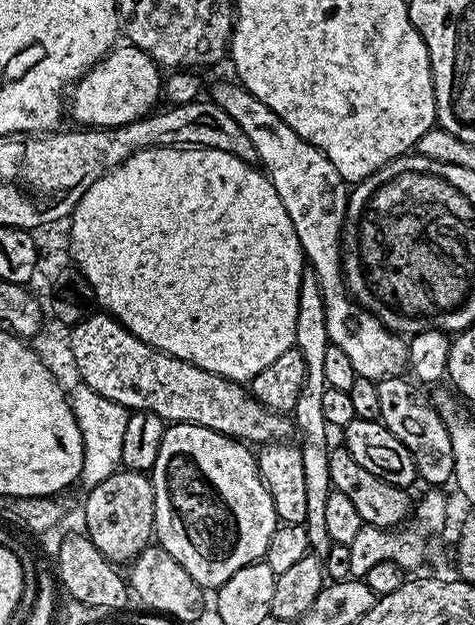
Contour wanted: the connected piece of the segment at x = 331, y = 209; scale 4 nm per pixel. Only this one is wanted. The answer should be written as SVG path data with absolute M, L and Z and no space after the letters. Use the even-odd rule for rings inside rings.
M215 82L211 86L209 84L207 96L219 108L224 108L225 112L228 112L229 116L232 116L233 120L244 129L245 136L249 137L253 148L257 149L262 169L277 190L289 218L293 221L294 231L302 246L304 259L318 279L325 306L325 324L330 345L340 348L341 352L345 352L345 356L349 356L358 377L372 380L400 377L408 369L408 339L390 330L381 319L376 318L364 306L360 306L347 293L346 282L343 279L342 237L349 193L348 185L343 177L317 147L309 145L303 137L298 136L293 128L289 127L289 124L285 124L271 108L261 103L261 100L257 100L239 83Z

